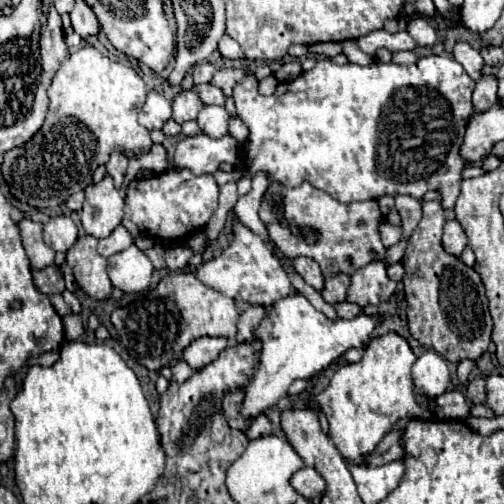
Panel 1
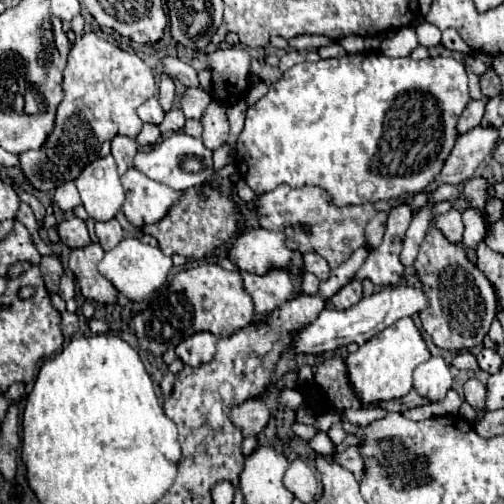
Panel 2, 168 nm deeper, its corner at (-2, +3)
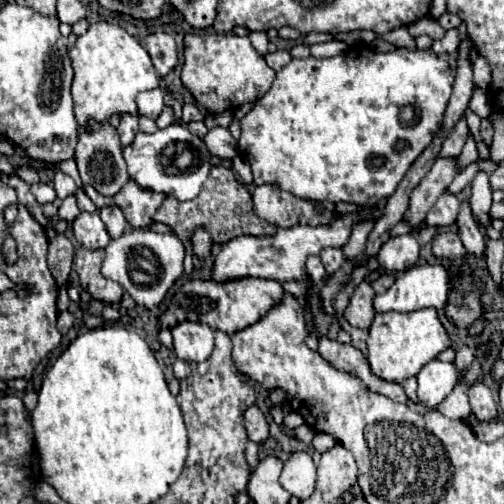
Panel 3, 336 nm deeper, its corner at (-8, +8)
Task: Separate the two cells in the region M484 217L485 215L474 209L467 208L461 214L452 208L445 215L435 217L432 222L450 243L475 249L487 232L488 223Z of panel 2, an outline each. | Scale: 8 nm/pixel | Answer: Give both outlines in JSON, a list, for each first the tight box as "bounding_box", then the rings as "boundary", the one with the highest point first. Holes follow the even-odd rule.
[{"bounding_box":[433,208,464,245],"boundary":[[[452,208],[445,215],[439,215],[433,219],[433,225],[438,227],[447,241],[454,243],[454,245],[460,245],[464,235],[464,222],[462,220],[462,214],[456,209]]]},{"bounding_box":[460,208,488,249],"boundary":[[[469,208],[462,213],[465,230],[460,245],[463,248],[475,249],[484,240],[488,224],[484,217],[479,211]]]}]

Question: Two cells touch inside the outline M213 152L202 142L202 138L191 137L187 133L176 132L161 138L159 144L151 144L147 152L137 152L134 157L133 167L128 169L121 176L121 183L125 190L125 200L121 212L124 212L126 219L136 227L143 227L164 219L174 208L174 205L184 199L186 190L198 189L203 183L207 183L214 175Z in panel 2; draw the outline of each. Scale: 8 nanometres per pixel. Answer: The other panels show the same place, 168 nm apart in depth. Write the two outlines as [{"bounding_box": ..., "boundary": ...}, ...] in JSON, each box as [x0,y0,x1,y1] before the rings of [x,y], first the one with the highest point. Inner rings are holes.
[{"bounding_box":[133,131,215,192],"boundary":[[[183,131],[161,138],[161,142],[151,144],[147,152],[137,152],[133,166],[148,178],[164,183],[171,189],[185,192],[190,188],[198,189],[200,185],[207,183],[215,172],[212,149],[204,145],[202,138],[191,137]]]},{"bounding_box":[121,166,185,227],"boundary":[[[134,166],[121,176],[121,183],[125,190],[121,212],[136,227],[158,223],[185,196],[185,191],[154,181]]]}]

